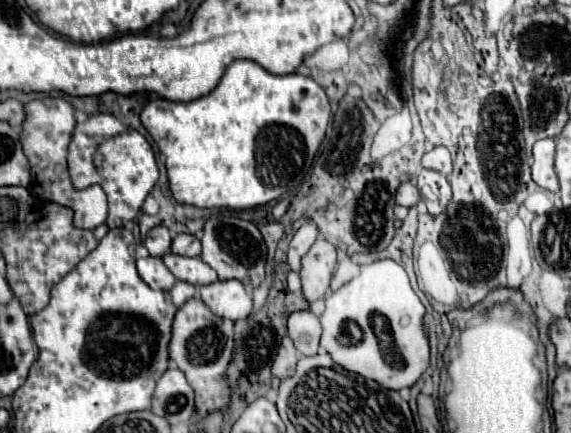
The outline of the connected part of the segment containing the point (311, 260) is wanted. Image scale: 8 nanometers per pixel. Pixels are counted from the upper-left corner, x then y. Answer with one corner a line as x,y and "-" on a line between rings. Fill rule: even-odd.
317,239
309,253
301,259
299,271
303,295
309,303
321,299
327,293
333,269
335,269
335,247
325,239

